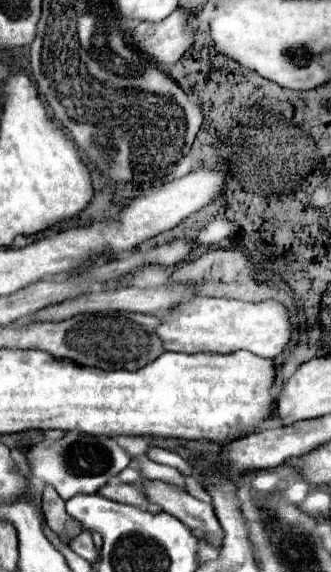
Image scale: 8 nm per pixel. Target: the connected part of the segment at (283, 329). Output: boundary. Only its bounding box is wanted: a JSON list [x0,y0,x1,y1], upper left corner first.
[156,297,292,359]

